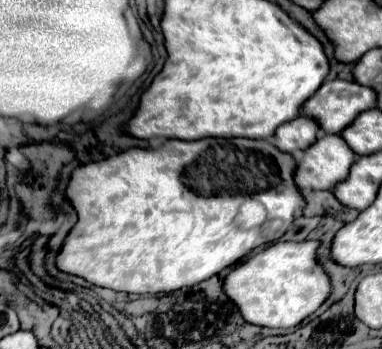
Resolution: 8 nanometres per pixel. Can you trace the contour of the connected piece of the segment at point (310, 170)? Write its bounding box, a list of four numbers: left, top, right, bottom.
[296,135,358,191]

